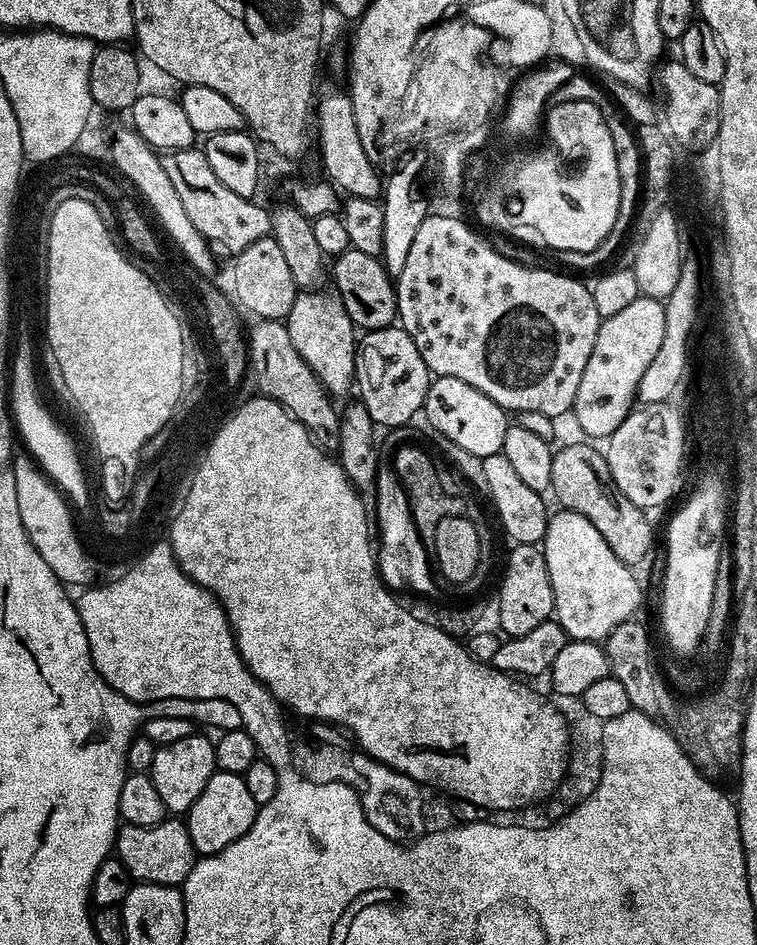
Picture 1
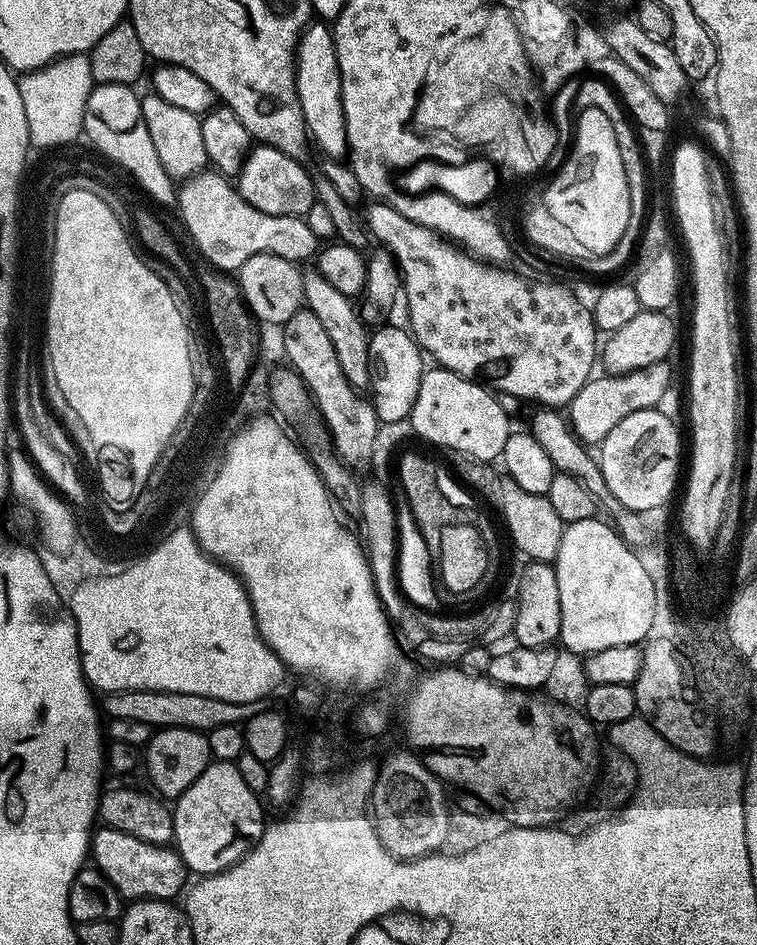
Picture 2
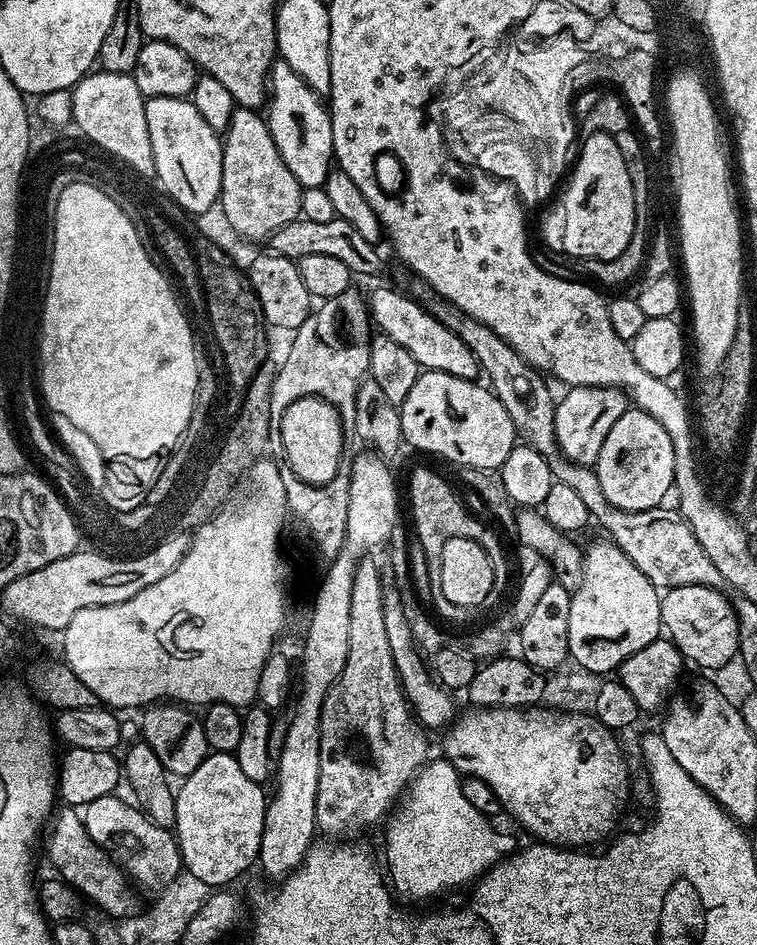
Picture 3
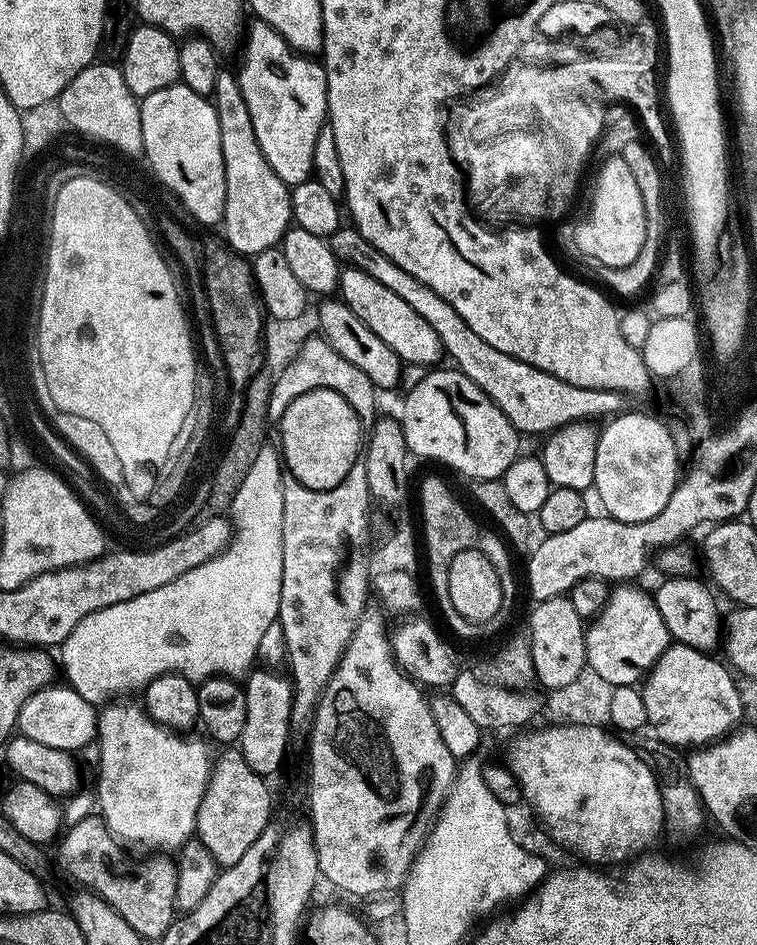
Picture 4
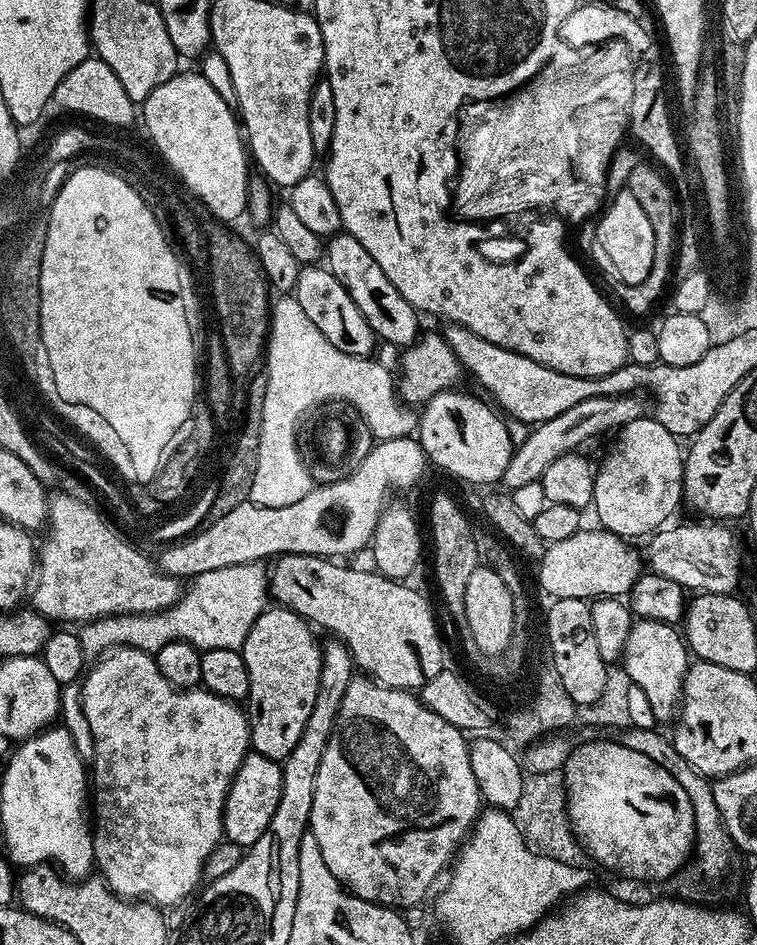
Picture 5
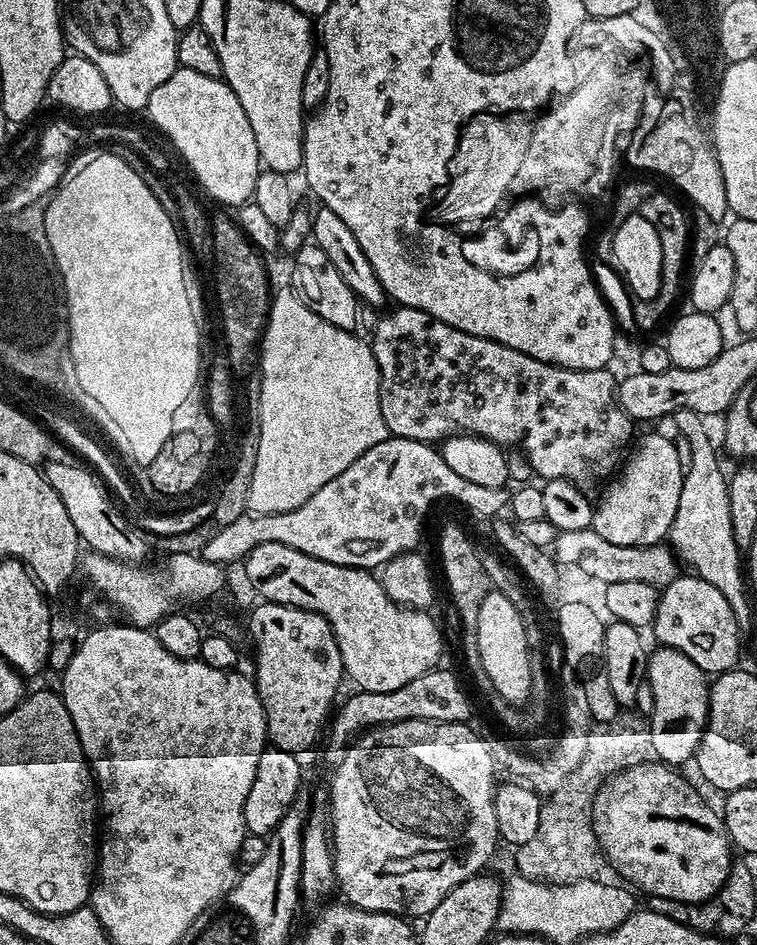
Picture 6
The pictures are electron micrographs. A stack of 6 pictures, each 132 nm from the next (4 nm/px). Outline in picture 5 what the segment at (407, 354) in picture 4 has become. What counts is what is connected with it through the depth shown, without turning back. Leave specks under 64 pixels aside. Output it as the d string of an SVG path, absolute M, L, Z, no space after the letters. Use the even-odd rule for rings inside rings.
M345 231L331 237L326 244L326 267L334 274L334 278L338 278L338 282L342 282L346 294L354 298L354 306L362 310L362 318L370 322L373 332L383 343L385 340L388 344L407 346L421 335L421 317L416 308L410 306L410 302L406 302L406 298L402 298L398 290L394 290L394 282L386 278L382 266L378 266L378 262L370 258L370 250L366 250L366 246L358 242L358 238Z

